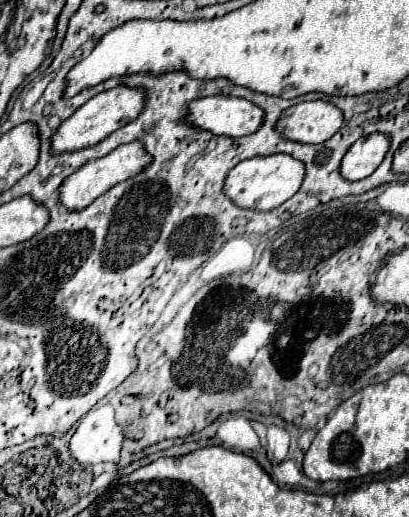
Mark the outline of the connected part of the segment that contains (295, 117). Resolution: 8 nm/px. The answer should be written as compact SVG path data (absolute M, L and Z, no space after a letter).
M326 100L300 102L288 108L278 120L278 128L282 126L284 138L304 144L326 142L340 130L342 124L344 116L340 108Z

